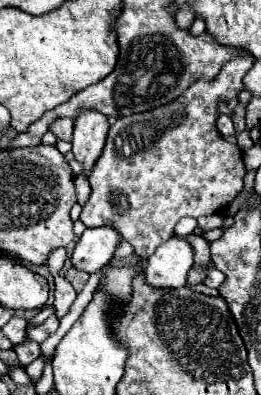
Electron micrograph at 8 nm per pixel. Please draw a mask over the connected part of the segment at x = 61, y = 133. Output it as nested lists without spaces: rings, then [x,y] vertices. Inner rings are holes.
[[[55,118],[49,126],[49,132],[53,132],[59,140],[71,142],[71,128],[73,128],[73,120],[71,118]]]

